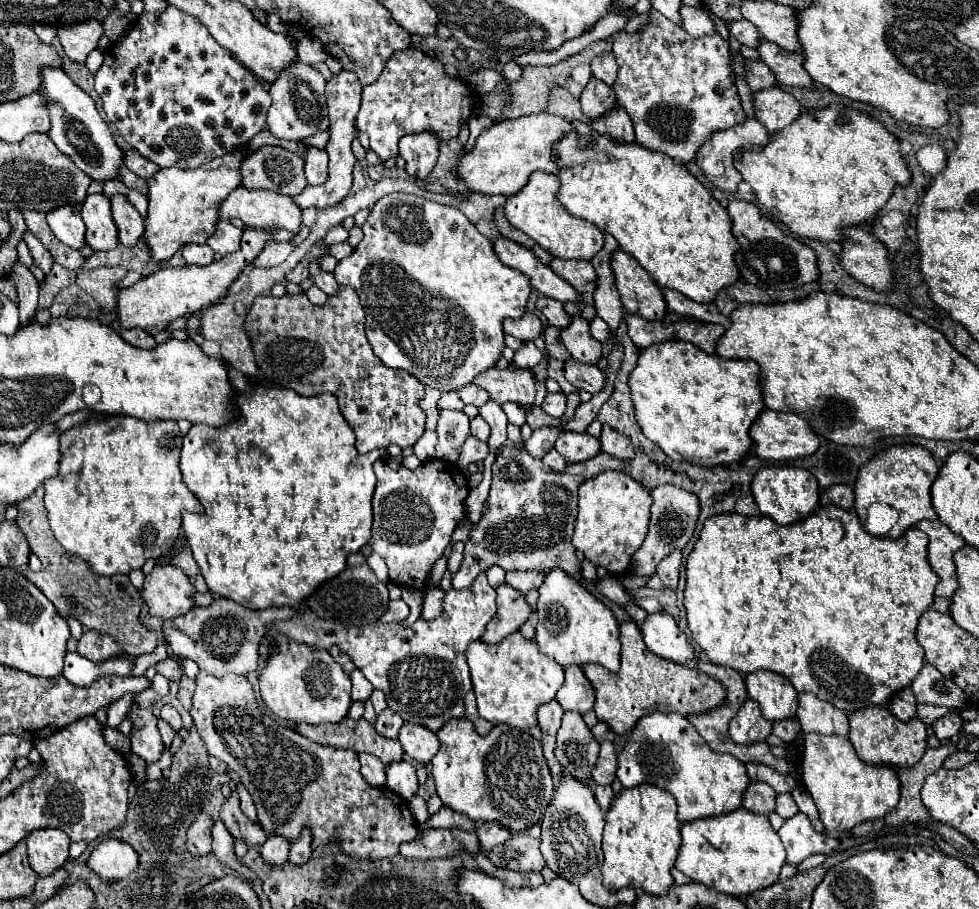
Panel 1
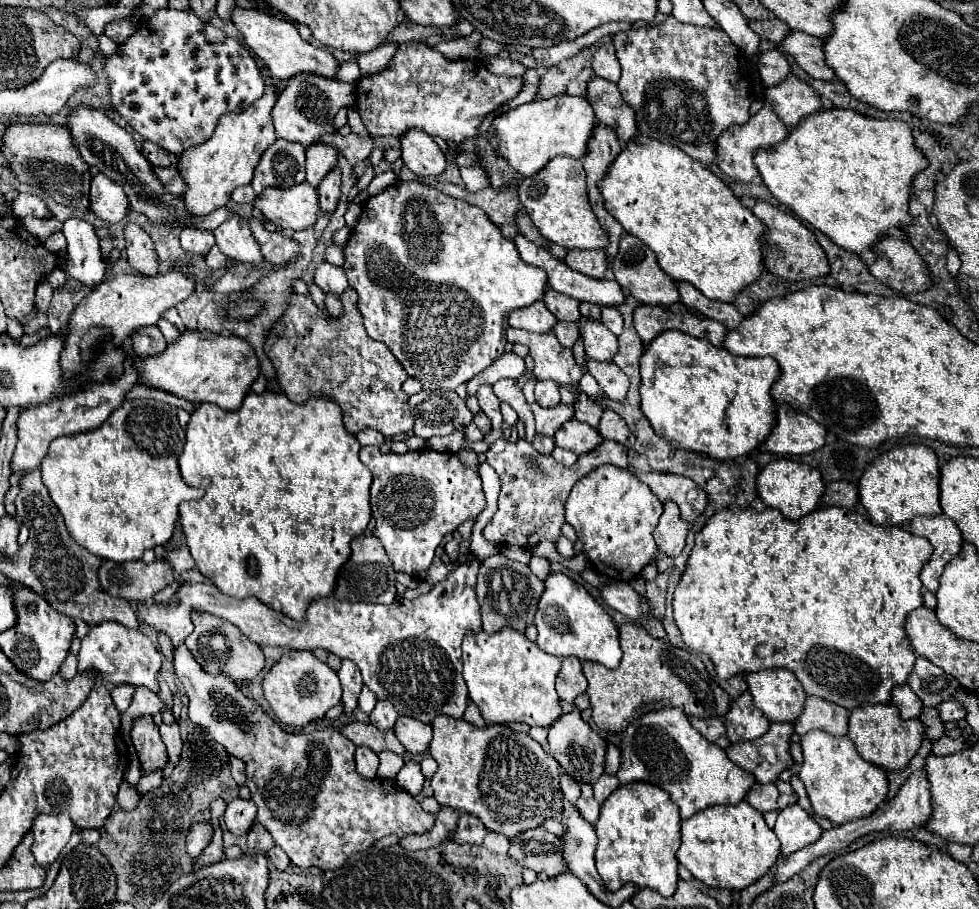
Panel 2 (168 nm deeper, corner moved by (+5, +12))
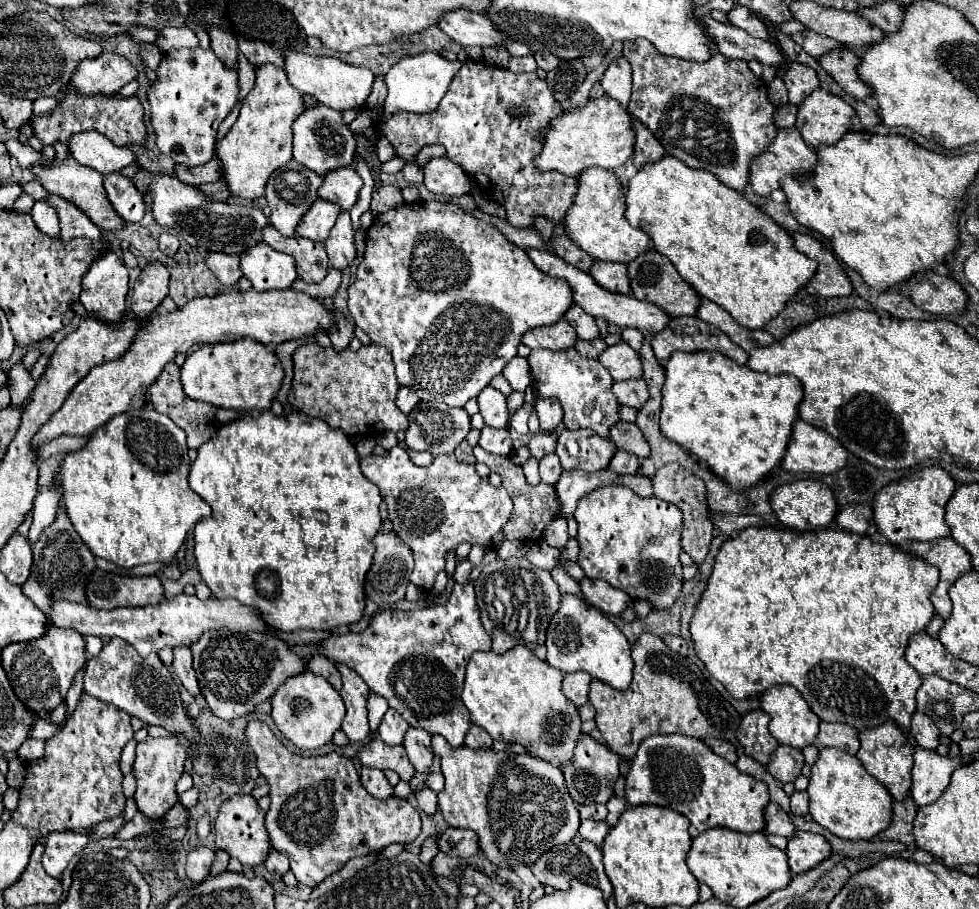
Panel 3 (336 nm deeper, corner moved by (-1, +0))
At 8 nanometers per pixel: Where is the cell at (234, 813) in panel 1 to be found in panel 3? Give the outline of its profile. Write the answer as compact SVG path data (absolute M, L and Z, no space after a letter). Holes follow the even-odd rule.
M270 850L266 862L264 862L266 870L272 872L272 874L286 874L290 870L290 864L288 864L288 858L276 850Z

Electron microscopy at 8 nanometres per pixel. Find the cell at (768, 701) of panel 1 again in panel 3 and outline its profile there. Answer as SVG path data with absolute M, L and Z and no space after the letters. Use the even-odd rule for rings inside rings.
M774 686L762 696L762 710L770 714L770 734L786 746L806 748L814 744L820 718L808 708L792 686Z

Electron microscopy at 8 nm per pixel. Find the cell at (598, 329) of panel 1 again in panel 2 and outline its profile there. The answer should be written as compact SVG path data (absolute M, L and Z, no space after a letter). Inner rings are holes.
M602 308L602 324L616 336L622 334L622 316L616 308Z

